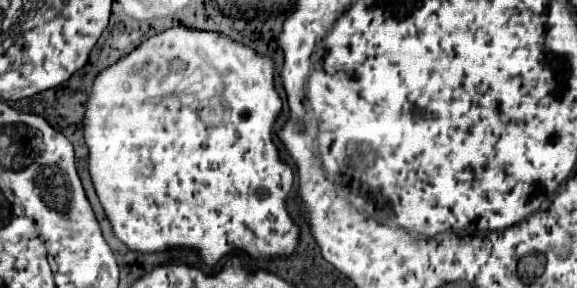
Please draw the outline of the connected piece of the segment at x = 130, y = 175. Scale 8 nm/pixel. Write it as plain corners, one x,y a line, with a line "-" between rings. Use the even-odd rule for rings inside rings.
172,27
164,33
154,35
152,39
144,39
136,51
126,55
122,61
110,65
108,69
100,71
100,75
94,81
94,89
88,97
88,105
86,105
84,139
90,151
88,155
90,175
92,175
98,199
106,211
106,217
112,223
114,235
120,241
124,241
132,251
142,251
142,253
164,251
168,247
178,247
182,251
194,251
208,267
214,267
222,257
230,253
248,253
254,259
272,259
272,257
288,257
296,249
298,225
292,221
290,213
286,211
286,197
292,191
294,173
286,163
280,161
278,149
272,141
274,123
282,111
282,99
274,89
272,73
274,73
274,63
270,57
264,59
256,55
252,49
220,33
192,31
186,27

